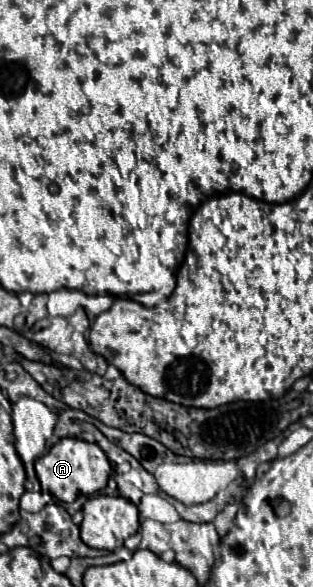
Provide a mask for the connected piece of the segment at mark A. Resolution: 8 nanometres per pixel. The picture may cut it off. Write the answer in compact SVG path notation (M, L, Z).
M63 438L35 462L35 472L43 492L53 494L61 502L73 502L81 494L91 496L105 488L112 473L112 466L97 444L89 444L81 438Z

